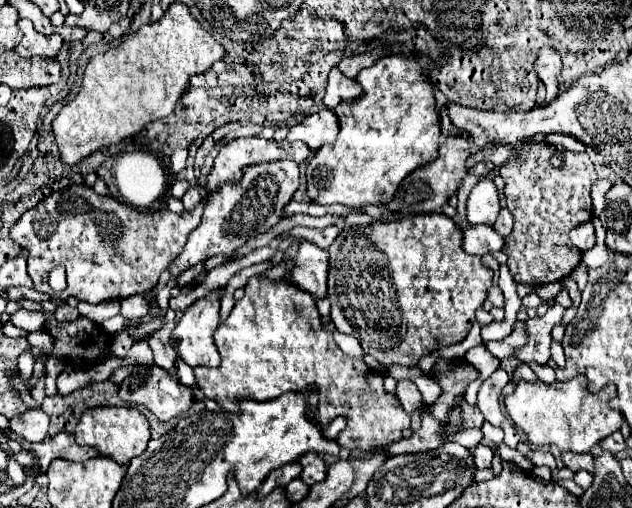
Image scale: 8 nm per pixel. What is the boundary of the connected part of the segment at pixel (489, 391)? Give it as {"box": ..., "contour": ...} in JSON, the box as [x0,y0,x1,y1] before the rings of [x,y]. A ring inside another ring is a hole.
{"box":[477,368,521,448],"contour":[[[499,368],[495,370],[487,380],[483,380],[481,388],[479,388],[479,396],[477,396],[477,406],[481,410],[481,414],[495,426],[505,430],[505,444],[509,448],[517,448],[517,444],[521,442],[519,434],[513,432],[517,430],[517,426],[501,412],[501,390],[509,384],[509,374]]]}

